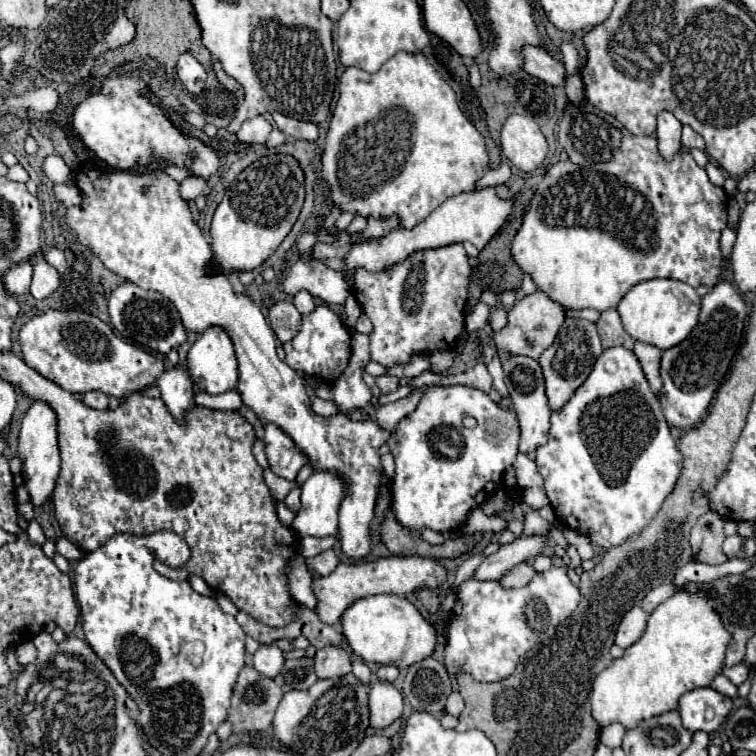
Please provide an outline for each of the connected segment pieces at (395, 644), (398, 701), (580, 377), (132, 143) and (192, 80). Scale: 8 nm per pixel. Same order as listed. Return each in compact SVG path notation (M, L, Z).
M373 595L355 601L341 615L341 633L353 653L367 665L395 665L399 669L407 669L429 657L437 643L433 625L427 623L413 603L397 595Z
M379 681L369 691L369 725L385 729L403 713L403 695L387 681Z
M567 317L563 321L563 325L555 337L555 343L547 351L543 351L543 355L539 357L543 375L545 375L549 407L553 411L561 409L569 401L569 397L575 393L575 389L589 377L589 373L601 353L603 353L603 347L601 347L601 339L597 335L595 323L585 321L585 319L575 319L575 317Z
M115 77L103 79L97 91L91 91L75 109L71 125L77 137L91 149L91 153L115 171L131 167L145 167L153 161L167 161L177 167L189 165L189 173L201 179L209 179L217 173L221 159L197 137L185 135L177 125L171 123L167 113L153 105L141 91L147 83L139 77Z
M183 53L183 55L179 57L179 67L177 67L177 71L179 71L181 83L187 87L189 93L199 95L199 93L203 91L207 75L205 75L205 69L201 67L201 63L199 63L191 53Z

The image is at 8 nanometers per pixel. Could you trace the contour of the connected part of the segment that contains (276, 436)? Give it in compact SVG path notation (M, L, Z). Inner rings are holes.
M269 423L265 427L265 453L269 459L269 467L277 477L293 481L299 469L307 463L305 455L295 447L289 435L285 435L277 425Z

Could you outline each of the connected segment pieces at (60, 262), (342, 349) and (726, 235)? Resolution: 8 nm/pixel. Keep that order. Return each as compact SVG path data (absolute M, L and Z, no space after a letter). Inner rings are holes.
M49 249L49 251L45 253L45 259L47 259L59 273L65 271L65 255L63 255L59 249Z
M317 305L313 313L303 315L303 325L299 335L285 343L285 361L295 371L303 371L307 375L321 375L327 383L333 383L347 367L351 357L351 333L343 327L341 319L327 307Z
M725 229L725 231L721 233L721 253L723 253L723 259L725 259L725 261L729 261L733 243L735 243L735 231L733 231L733 229Z

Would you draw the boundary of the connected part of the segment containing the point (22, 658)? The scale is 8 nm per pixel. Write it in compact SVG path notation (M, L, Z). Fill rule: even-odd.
M25 641L25 643L21 643L21 645L15 649L15 655L17 655L17 661L19 661L21 665L29 665L29 663L33 663L33 661L37 659L37 651L35 651L33 641Z

